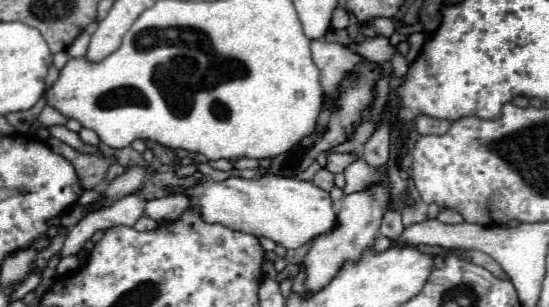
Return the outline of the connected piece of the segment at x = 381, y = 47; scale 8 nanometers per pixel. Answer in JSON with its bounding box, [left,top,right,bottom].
[350,36,394,64]

